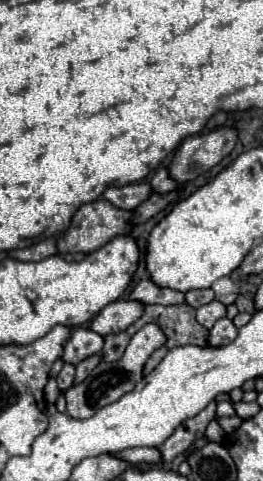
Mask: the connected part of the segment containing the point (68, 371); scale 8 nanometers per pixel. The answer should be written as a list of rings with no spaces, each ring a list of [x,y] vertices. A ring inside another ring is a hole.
[[[64,364],[64,368],[60,370],[60,374],[58,374],[58,388],[64,392],[64,390],[68,390],[70,386],[72,386],[72,382],[74,382],[74,366],[72,364]]]

